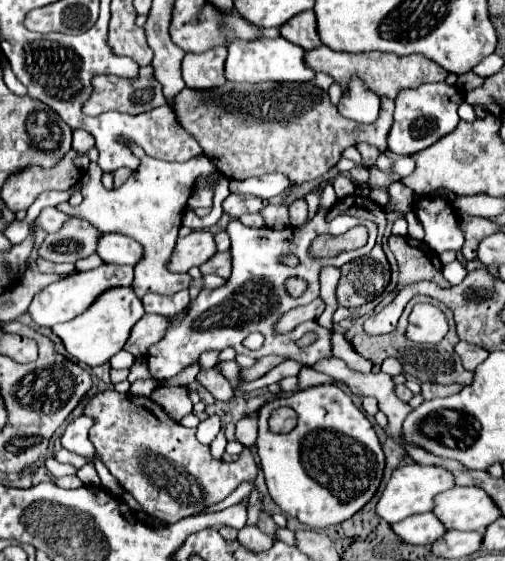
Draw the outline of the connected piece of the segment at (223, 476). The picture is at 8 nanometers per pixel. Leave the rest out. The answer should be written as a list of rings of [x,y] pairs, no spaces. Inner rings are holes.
[[[117,390],[97,392],[93,398],[87,400],[83,416],[93,418],[89,440],[97,448],[101,462],[119,480],[123,490],[129,492],[149,516],[155,516],[159,520],[177,522],[185,516],[205,510],[207,506],[213,506],[229,496],[241,482],[255,480],[257,476],[255,456],[249,448],[243,448],[237,462],[217,462],[211,458],[209,446],[197,442],[195,428],[185,428],[173,418],[167,418],[167,414],[163,414],[163,408],[145,396],[139,398],[133,394],[119,394]]]

